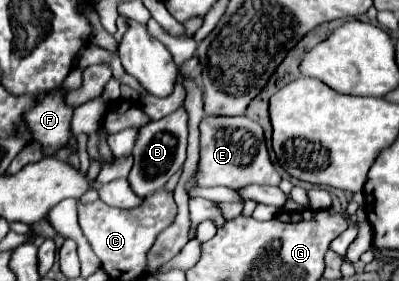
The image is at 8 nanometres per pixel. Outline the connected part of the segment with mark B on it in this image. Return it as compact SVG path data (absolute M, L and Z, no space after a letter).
M179 109L177 113L163 117L159 121L151 121L149 125L141 127L137 135L137 143L133 147L133 169L129 173L129 185L135 191L137 197L147 197L161 189L171 175L175 175L183 163L185 163L185 151L187 151L187 113L185 109Z

